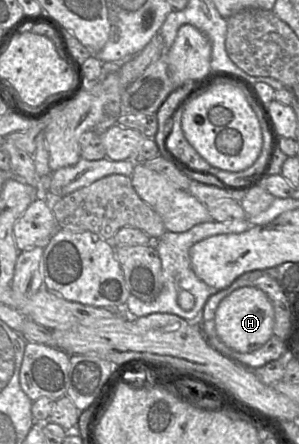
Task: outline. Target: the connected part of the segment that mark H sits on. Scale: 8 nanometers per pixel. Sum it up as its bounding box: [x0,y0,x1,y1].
[215,286,275,353]

